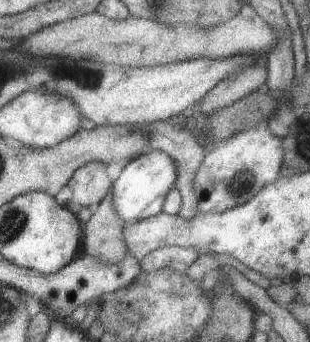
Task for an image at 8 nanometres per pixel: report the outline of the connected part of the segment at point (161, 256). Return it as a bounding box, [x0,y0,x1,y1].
[139,246,199,273]

